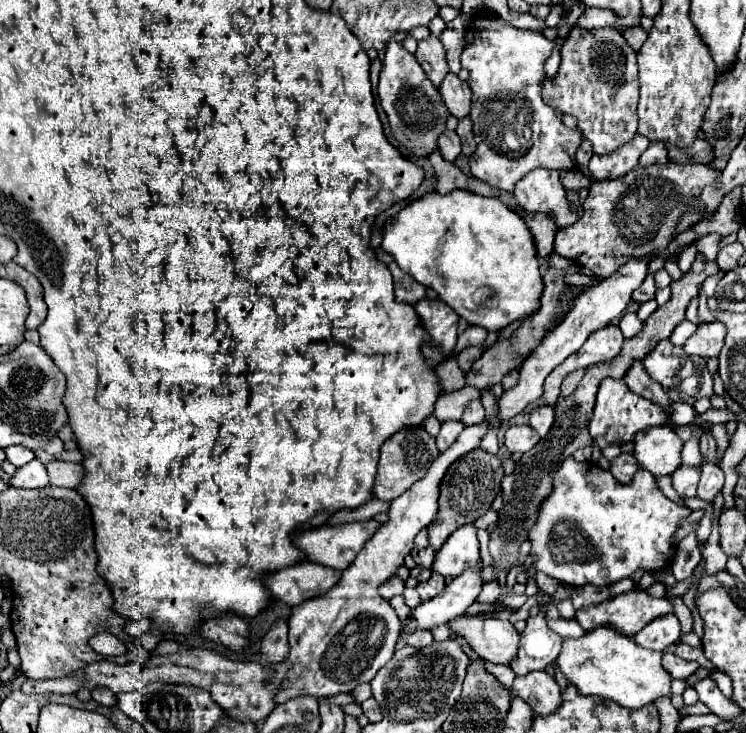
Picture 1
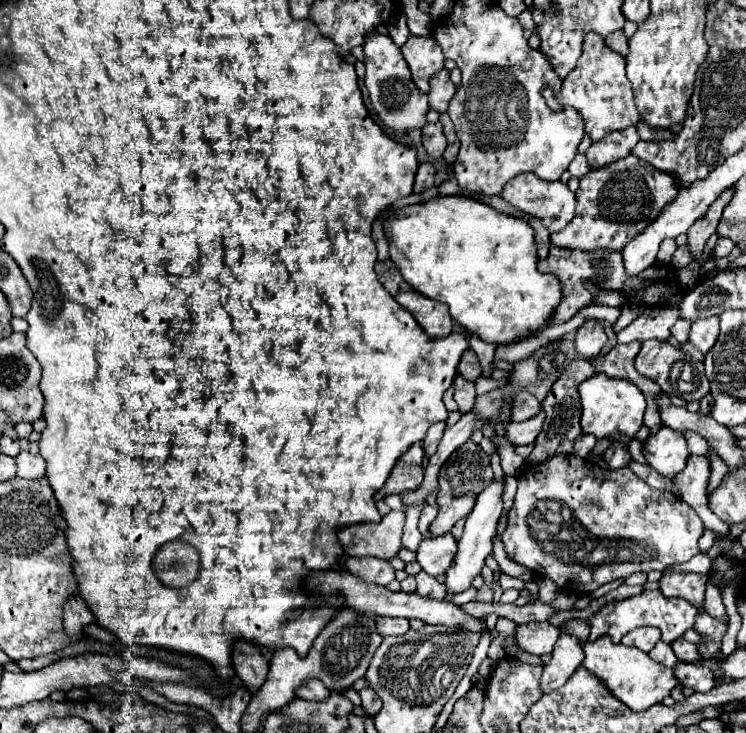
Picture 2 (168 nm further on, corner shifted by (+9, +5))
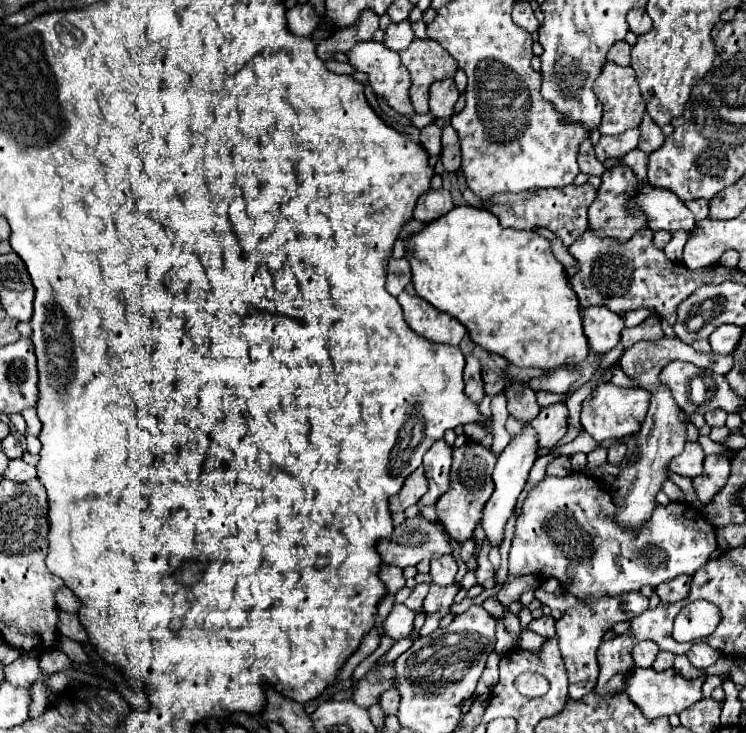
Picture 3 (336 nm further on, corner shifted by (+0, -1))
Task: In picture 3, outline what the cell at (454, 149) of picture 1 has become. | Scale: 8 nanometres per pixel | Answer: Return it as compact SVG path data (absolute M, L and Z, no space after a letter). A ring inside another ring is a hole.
M432 123L432 125L428 125L420 131L420 143L430 155L440 155L442 153L440 137L442 137L442 129L436 123Z

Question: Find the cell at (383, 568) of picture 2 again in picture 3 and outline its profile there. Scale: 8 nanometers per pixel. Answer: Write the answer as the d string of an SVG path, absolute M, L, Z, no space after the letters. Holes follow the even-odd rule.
M382 565L382 569L380 569L380 581L386 585L388 593L396 593L398 589L404 587L402 569L394 567L394 565Z

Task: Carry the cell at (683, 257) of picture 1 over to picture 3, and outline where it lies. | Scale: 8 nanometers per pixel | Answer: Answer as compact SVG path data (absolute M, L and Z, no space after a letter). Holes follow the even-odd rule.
M702 199L690 201L690 203L686 203L686 205L688 205L688 209L694 213L696 222L702 221L702 219L708 216L708 203L704 203Z

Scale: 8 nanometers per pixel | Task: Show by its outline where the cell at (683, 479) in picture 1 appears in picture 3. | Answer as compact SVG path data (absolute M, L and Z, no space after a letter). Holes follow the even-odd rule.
M708 455L704 459L704 471L696 479L692 479L692 487L700 501L700 509L704 509L712 497L724 487L730 475L730 461L722 455Z

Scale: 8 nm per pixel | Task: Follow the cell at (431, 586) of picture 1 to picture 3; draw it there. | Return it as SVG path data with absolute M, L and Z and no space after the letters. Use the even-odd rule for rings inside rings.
M430 585L430 593L426 595L424 599L424 611L426 613L434 613L434 611L446 611L454 597L458 593L458 587L456 585L448 585L448 587L440 587L440 585Z

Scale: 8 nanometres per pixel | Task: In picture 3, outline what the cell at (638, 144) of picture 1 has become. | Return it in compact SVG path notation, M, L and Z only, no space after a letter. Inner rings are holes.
M630 129L628 133L622 133L622 135L600 137L600 141L596 145L598 161L604 163L606 159L624 157L626 153L630 153L632 149L638 147L638 137L640 137L640 129Z

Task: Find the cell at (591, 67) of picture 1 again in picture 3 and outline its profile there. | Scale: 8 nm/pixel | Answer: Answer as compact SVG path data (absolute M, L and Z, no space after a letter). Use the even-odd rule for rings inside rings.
M606 61L602 65L600 75L594 81L594 93L600 99L600 103L604 105L604 115L598 125L600 135L618 135L618 133L634 129L642 123L642 115L646 113L646 103L640 95L640 87L638 87L632 67L620 67L620 65L614 65L612 61Z

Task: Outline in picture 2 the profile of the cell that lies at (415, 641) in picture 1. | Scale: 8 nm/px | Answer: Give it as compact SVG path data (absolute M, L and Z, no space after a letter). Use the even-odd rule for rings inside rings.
M375 617L379 635L403 635L409 631L409 621L403 617Z

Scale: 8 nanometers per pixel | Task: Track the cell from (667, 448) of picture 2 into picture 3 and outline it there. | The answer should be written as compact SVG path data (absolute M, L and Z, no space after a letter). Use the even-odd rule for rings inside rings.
M686 443L684 451L668 463L668 471L694 479L702 473L702 461L704 461L704 451L700 443Z

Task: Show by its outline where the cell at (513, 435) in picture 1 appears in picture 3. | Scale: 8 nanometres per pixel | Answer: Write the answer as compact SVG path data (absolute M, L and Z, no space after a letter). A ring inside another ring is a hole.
M564 403L542 407L540 415L530 425L538 435L540 447L554 447L568 431L568 409Z

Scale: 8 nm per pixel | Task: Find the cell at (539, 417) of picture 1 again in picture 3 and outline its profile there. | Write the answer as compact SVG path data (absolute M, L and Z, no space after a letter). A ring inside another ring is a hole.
M514 381L512 385L508 385L506 397L508 397L510 415L522 423L530 423L540 413L540 405L536 403L536 395L526 383Z

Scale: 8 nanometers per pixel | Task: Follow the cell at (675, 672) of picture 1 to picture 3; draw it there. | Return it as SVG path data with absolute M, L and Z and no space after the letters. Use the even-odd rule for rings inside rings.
M660 651L656 661L652 663L652 669L656 671L666 671L666 669L672 669L672 663L674 663L674 655L670 651Z

